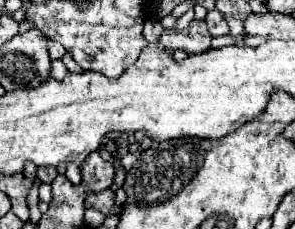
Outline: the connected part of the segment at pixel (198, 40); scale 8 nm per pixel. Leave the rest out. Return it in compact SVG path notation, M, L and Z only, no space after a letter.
M193 20L189 24L189 28L185 28L183 32L175 32L175 30L165 30L159 36L159 44L165 46L167 50L175 50L175 48L183 48L189 54L197 54L197 52L205 52L211 46L211 36L207 32L205 22L201 20Z

